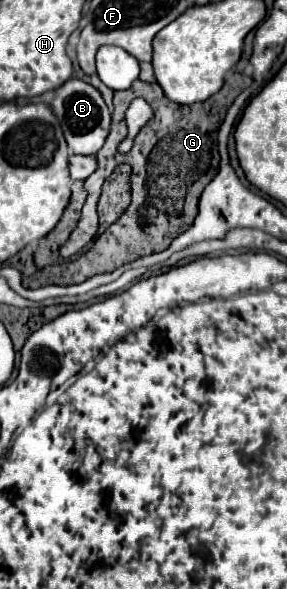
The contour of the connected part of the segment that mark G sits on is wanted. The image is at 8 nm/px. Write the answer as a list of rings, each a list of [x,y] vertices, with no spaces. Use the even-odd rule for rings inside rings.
[[[231,71],[219,93],[215,93],[213,97],[209,97],[203,103],[195,103],[189,107],[169,101],[157,83],[143,83],[139,79],[129,89],[115,91],[115,97],[113,97],[115,111],[113,111],[111,131],[105,139],[105,145],[97,153],[97,163],[99,163],[97,171],[85,179],[85,189],[89,195],[83,205],[77,229],[95,225],[95,219],[97,219],[95,207],[99,201],[101,185],[119,163],[129,163],[133,167],[131,205],[125,209],[125,213],[111,227],[107,227],[107,231],[101,237],[97,237],[95,247],[91,251],[87,251],[85,255],[81,255],[79,259],[75,259],[71,263],[59,263],[59,265],[49,265],[45,269],[39,269],[35,275],[23,279],[23,285],[39,287],[39,285],[49,285],[49,283],[59,283],[59,285],[81,283],[97,273],[115,271],[117,267],[131,263],[139,257],[167,249],[177,235],[181,235],[183,231],[187,231],[193,225],[193,221],[199,213],[199,209],[197,209],[199,197],[201,197],[205,185],[219,171],[219,141],[217,141],[219,127],[227,115],[227,109],[233,105],[235,97],[245,87],[249,87],[251,81],[253,79],[249,75]],[[135,97],[143,97],[151,105],[153,119],[149,123],[145,123],[141,127],[141,131],[137,133],[131,153],[119,155],[117,145],[127,135],[125,111]]]

